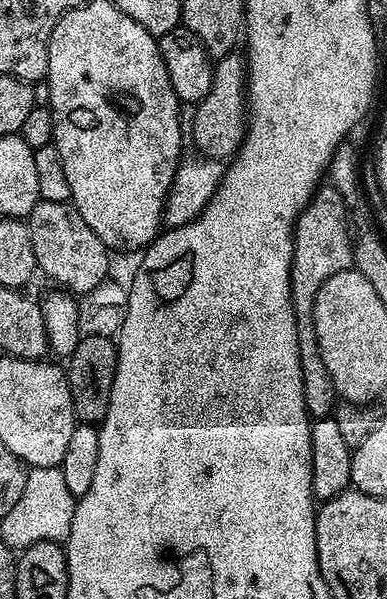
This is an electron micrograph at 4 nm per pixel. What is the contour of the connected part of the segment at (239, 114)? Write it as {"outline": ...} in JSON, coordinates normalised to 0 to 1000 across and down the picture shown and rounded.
{"outline":[[[607,82],[589,83],[553,107],[545,122],[545,147],[530,162],[501,174],[504,194],[494,199],[488,232],[504,237],[501,249],[517,260],[594,260],[615,247],[633,224],[633,98]]]}

